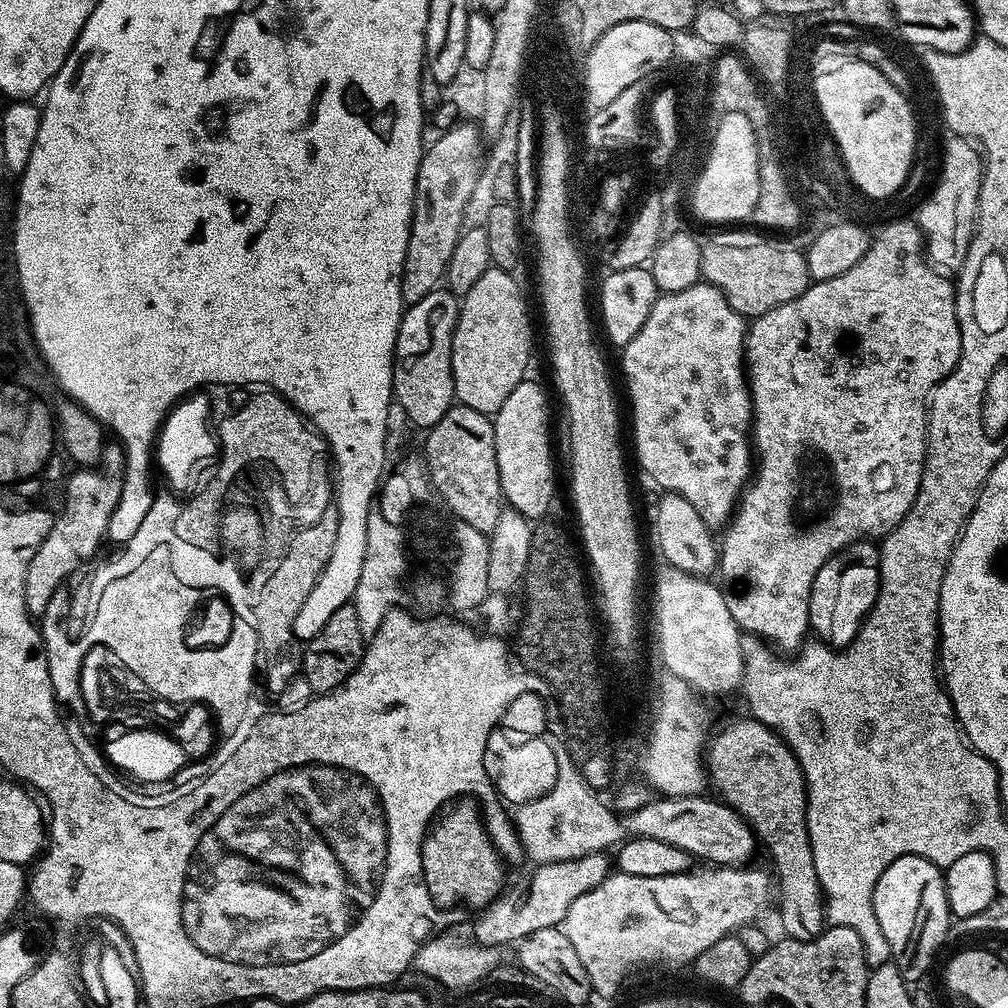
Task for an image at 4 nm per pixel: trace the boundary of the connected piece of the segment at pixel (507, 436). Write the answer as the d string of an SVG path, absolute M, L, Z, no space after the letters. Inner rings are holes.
M525 378L524 381L521 382L518 386L514 386L514 390L510 390L510 398L506 398L506 402L502 402L502 406L496 411L494 414L494 419L492 420L492 425L494 426L494 450L496 451L496 473L500 475L500 490L503 496L503 499L506 501L506 504L510 507L513 507L514 510L518 510L528 518L528 520L532 522L539 521L541 518L547 517L549 515L548 507L552 504L552 495L556 492L556 468L554 465L552 465L552 448L554 449L554 432L553 429L550 427L550 420L548 424L548 396L546 393L544 393L544 388L540 384L535 384L534 381L532 381L532 378Z

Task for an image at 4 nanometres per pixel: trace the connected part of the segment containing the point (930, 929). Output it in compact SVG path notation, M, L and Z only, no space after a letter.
M903 856L890 862L874 886L872 901L878 926L882 926L886 942L890 942L891 963L895 964L905 982L922 979L936 951L943 946L948 928L950 932L950 913L941 865L921 856Z

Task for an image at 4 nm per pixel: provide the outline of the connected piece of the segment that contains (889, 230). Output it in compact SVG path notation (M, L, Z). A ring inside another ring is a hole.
M915 219L896 220L872 236L872 244L866 254L862 254L862 258L855 266L850 266L846 274L809 283L808 289L797 300L774 306L774 310L764 316L755 317L748 324L744 355L748 387L752 393L750 440L758 457L758 471L751 483L745 487L738 507L731 517L732 525L724 532L724 544L722 540L719 545L718 577L720 576L719 583L726 598L726 606L730 606L730 614L741 633L759 636L773 649L792 654L805 643L804 635L809 635L810 632L808 603L818 570L822 570L822 566L831 556L845 551L849 544L887 536L900 525L902 518L906 518L906 514L914 506L924 473L924 459L928 453L926 405L936 386L955 370L956 363L960 361L960 323L956 317L956 289L953 281L930 263L924 247L924 236Z

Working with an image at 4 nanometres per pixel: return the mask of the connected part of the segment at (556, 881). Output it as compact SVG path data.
M595 852L577 860L539 865L535 869L536 873L528 880L528 889L521 896L511 890L505 891L495 904L489 904L473 919L477 920L472 924L471 939L478 945L512 946L536 930L563 925L570 905L578 902L582 894L594 890L594 886L601 884L610 875L610 860L606 857L604 852Z

